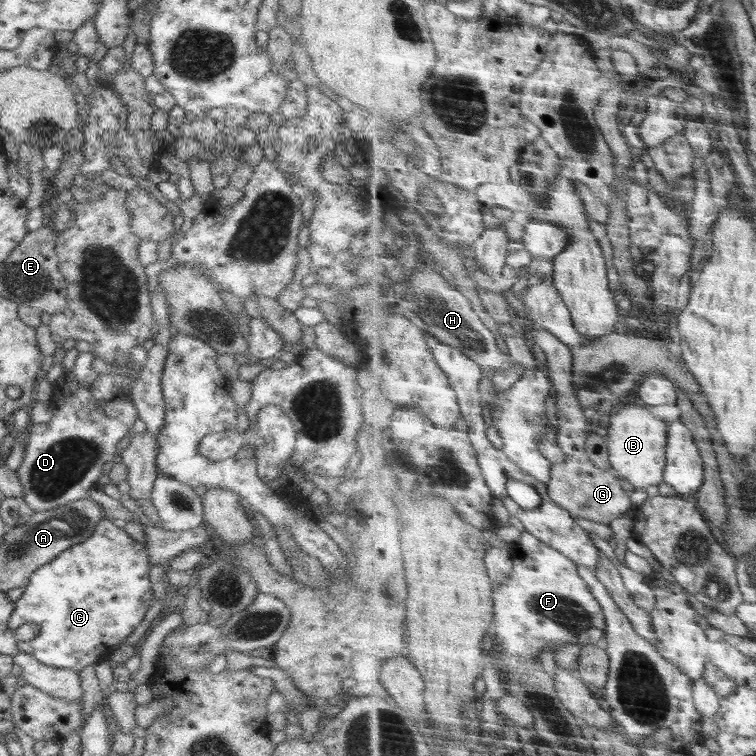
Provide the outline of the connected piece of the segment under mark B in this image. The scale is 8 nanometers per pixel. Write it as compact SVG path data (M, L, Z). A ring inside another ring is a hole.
M628 400L612 415L611 426L605 433L609 444L611 466L636 489L647 489L665 482L667 448L670 444L669 422L652 415L641 401Z

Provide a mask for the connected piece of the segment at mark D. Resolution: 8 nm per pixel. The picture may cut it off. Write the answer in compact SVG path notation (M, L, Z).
M80 352L71 370L56 375L51 420L48 423L31 423L26 430L26 452L17 470L17 477L24 491L23 499L34 512L51 511L67 502L89 498L88 489L96 486L97 480L110 466L120 462L120 449L139 418L131 390L140 376L140 366L129 366L118 373L100 375L94 371L93 359L92 352Z

